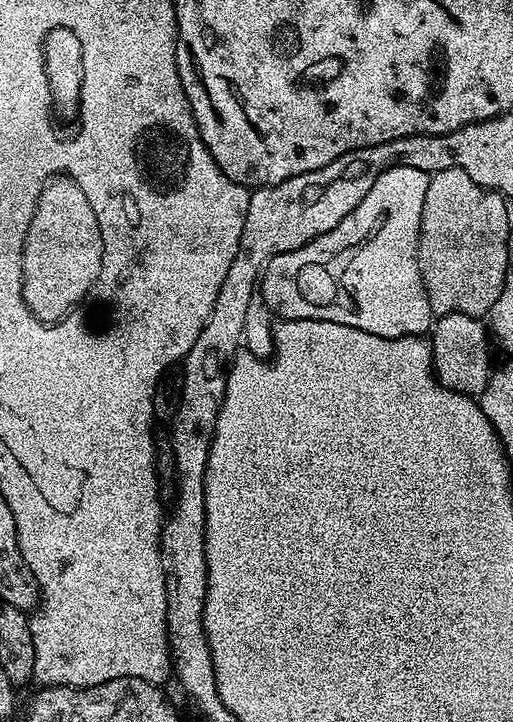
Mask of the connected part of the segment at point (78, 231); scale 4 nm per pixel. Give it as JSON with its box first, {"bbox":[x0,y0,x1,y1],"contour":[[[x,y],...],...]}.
{"bbox":[20,174,102,323],"contour":[[[60,174],[44,189],[39,189],[34,200],[34,207],[28,222],[28,232],[24,237],[24,247],[21,249],[22,270],[20,270],[23,286],[23,300],[28,311],[39,323],[59,323],[74,308],[85,299],[94,282],[101,273],[102,234],[98,230],[98,218],[94,218],[94,210],[88,201],[89,193],[75,184],[75,179]]]}

